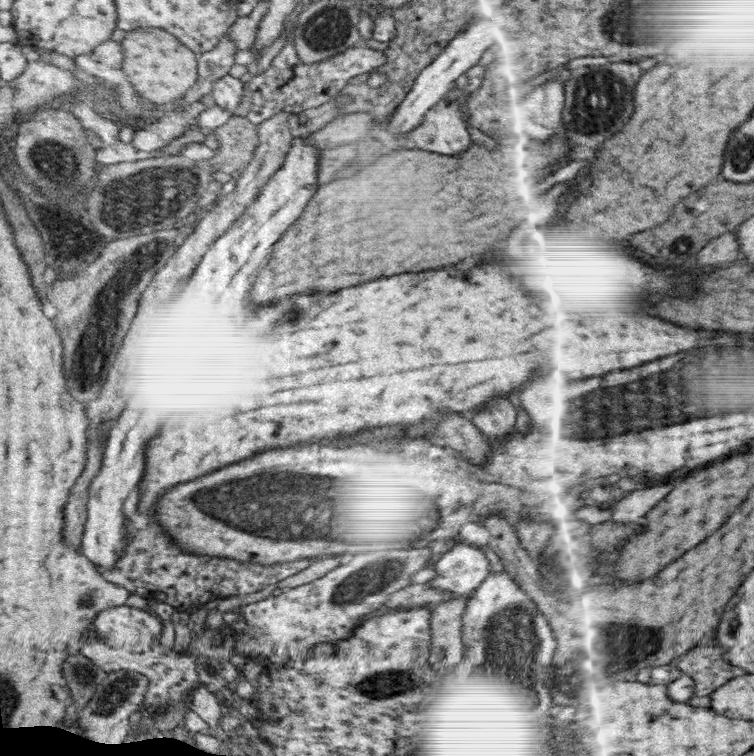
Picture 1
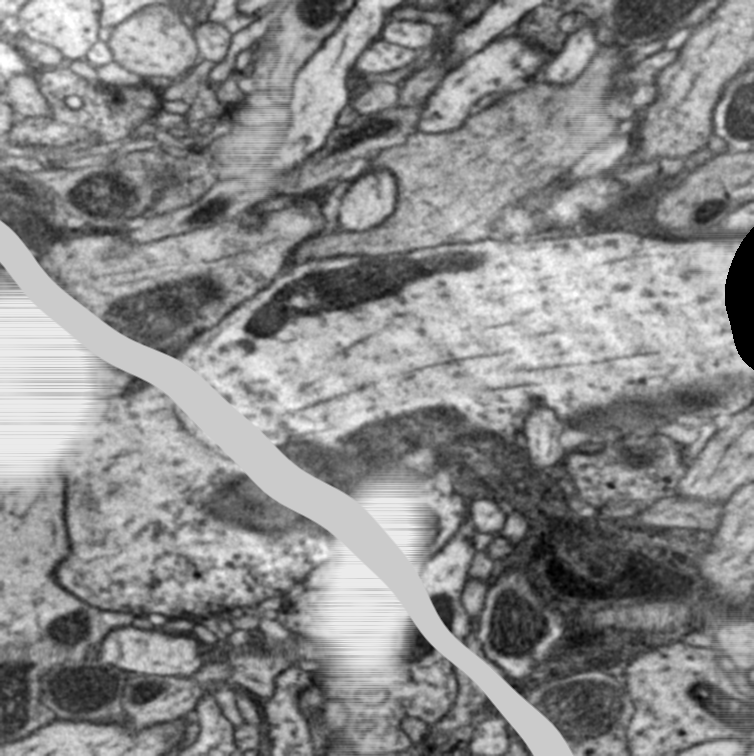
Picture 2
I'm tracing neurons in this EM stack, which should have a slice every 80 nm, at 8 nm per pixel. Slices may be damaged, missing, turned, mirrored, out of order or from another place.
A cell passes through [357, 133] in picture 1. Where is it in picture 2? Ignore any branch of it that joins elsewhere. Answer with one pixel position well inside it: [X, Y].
[380, 97]

